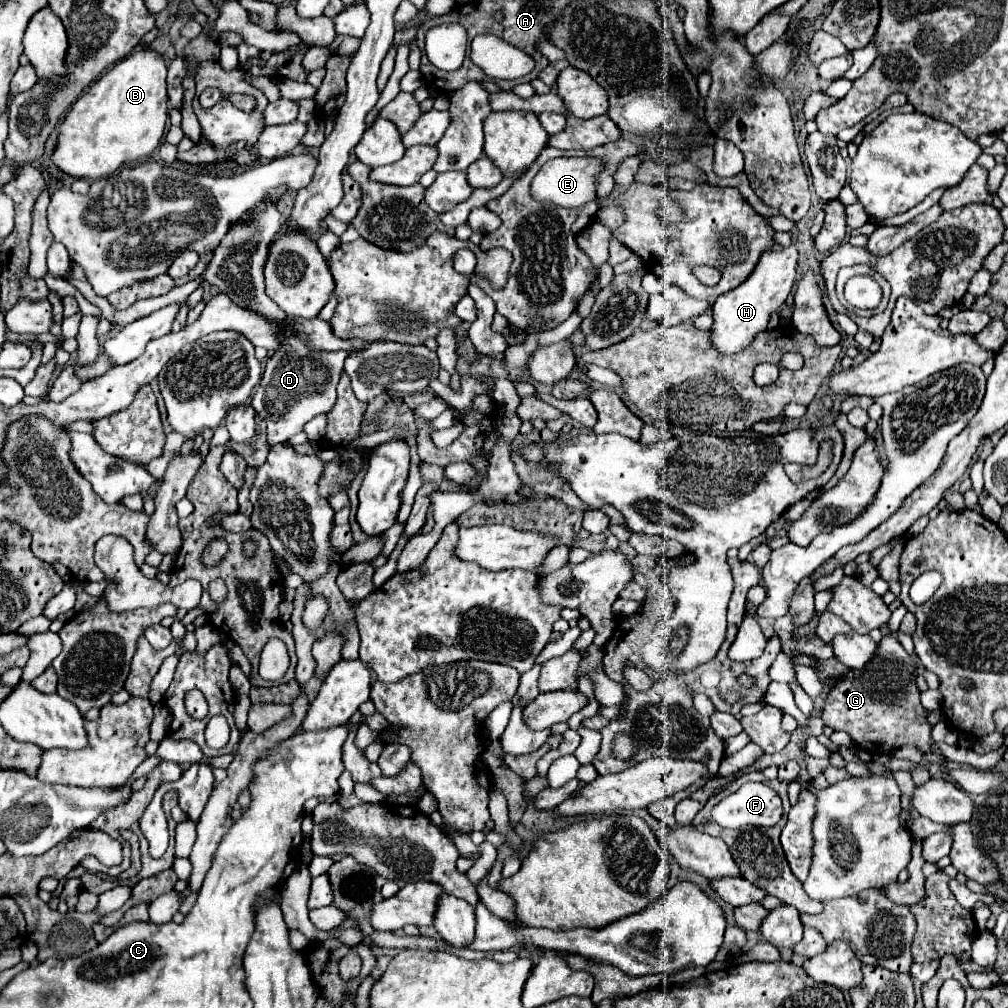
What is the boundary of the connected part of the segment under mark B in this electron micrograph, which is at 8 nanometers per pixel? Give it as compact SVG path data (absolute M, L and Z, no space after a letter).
M152 48L134 52L120 60L86 94L82 94L64 116L50 160L72 178L102 180L114 176L124 164L148 158L164 136L168 118L166 64Z

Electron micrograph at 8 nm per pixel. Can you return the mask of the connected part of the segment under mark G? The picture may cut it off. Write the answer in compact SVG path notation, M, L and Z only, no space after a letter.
M884 636L878 642L874 660L860 672L850 670L828 694L822 710L824 724L834 730L848 732L854 744L872 756L892 754L906 744L928 750L930 726L926 720L926 710L920 704L916 674L916 662L906 654L898 638Z

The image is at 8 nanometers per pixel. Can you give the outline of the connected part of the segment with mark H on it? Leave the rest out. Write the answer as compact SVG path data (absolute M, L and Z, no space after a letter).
M776 244L772 250L762 254L758 266L748 276L746 282L716 298L712 306L714 324L710 328L710 344L718 352L736 354L738 350L746 350L746 346L750 346L754 336L766 330L770 314L784 304L784 300L792 290L794 276L796 276L796 260L798 260L796 246L784 248Z

